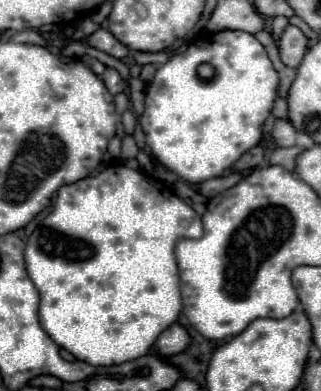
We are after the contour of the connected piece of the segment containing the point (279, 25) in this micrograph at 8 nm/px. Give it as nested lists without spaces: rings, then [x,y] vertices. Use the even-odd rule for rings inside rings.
[[[278,16],[278,18],[270,20],[270,34],[274,36],[274,40],[276,40],[276,42],[280,40],[282,32],[286,30],[286,26],[288,26],[288,20],[286,20],[286,18],[282,18],[282,16]]]

